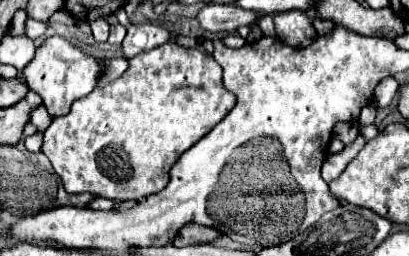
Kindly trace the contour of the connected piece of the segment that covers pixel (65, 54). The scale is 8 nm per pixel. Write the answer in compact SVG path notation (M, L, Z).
M51 36L51 38L47 38L47 40L35 50L33 60L23 68L21 74L23 74L25 82L27 82L27 86L29 86L31 90L35 90L35 92L43 98L43 104L47 106L49 114L51 114L51 116L63 116L63 114L67 114L67 110L71 108L71 104L73 104L75 100L87 96L87 94L95 88L95 80L97 80L97 76L99 76L99 70L101 70L101 68L99 68L97 58L93 58L93 56L81 52L79 48L75 48L73 44L69 44L69 42L63 40L61 36Z

